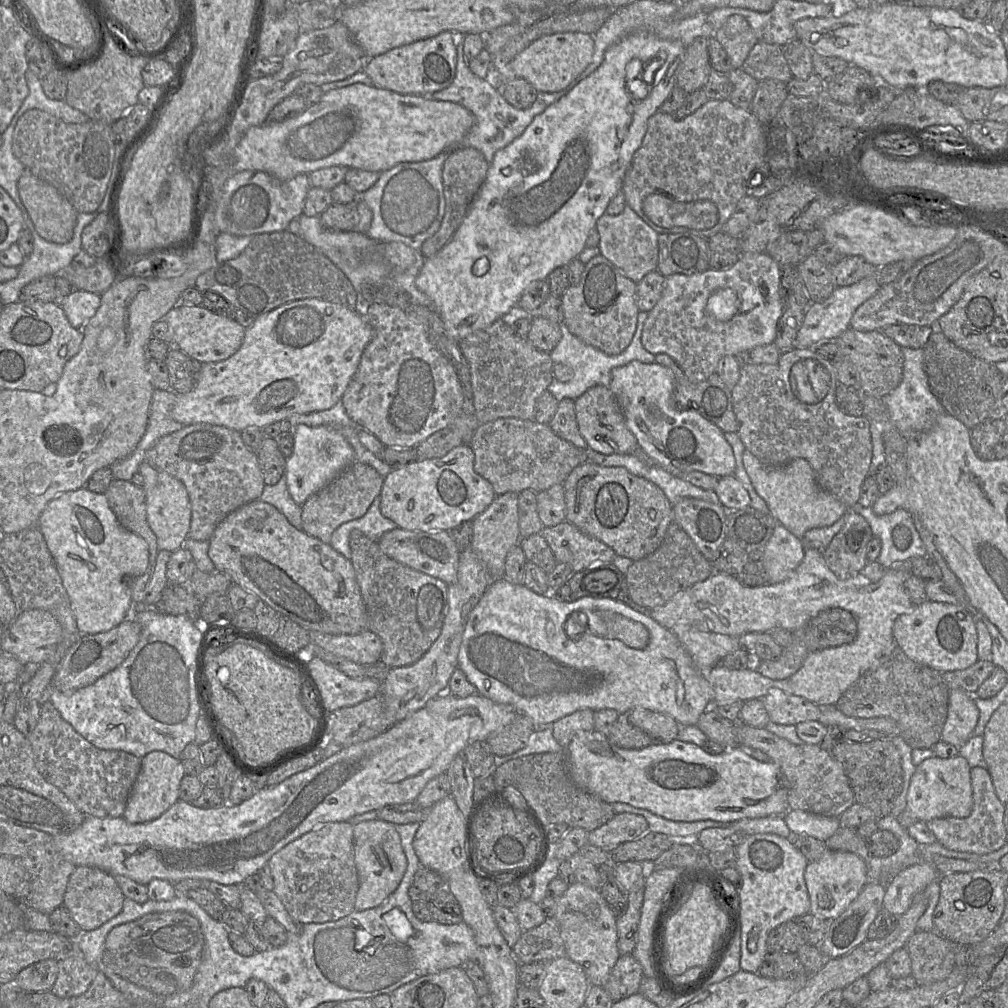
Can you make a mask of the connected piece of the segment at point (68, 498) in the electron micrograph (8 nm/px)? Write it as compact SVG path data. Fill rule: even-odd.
M83 487L52 499L41 513L38 526L69 596L81 635L107 632L122 623L131 608L129 580L148 569L147 542L120 524L105 494Z

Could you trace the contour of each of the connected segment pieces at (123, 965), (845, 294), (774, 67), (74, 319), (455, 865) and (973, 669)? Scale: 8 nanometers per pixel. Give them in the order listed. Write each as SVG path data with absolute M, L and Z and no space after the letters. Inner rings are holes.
M184 911L149 913L141 918L115 926L107 935L101 962L124 979L158 996L169 996L188 991L201 962L204 935L199 921Z
M876 272L875 275L866 277L852 285L837 287L824 301L811 303L798 331L795 346L797 348L812 348L821 340L838 339L850 329L851 318L856 309L871 298L880 287Z
M761 41L752 48L741 68L757 81L773 79L787 84L793 78L783 48Z
M73 290L60 305L70 325L83 329L88 320L93 317L100 306L101 294L82 290Z
M451 795L434 804L427 811L413 839L413 848L420 866L443 877L449 876L452 872L464 871L468 859L467 823L468 815L464 817Z
M978 660L964 670L943 672L942 677L950 690L960 689L974 695L995 667L991 661Z

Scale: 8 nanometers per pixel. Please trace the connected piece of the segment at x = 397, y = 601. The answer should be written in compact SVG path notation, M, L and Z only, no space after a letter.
M360 530L350 533L351 564L368 616L368 630L382 642L379 663L387 669L409 666L418 661L441 633L448 610L448 585L396 562L384 554L378 542Z

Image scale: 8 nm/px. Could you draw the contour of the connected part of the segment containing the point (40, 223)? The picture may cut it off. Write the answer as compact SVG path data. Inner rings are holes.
M25 168L18 179L17 190L35 230L44 240L64 244L72 238L78 212L55 187L37 178Z

